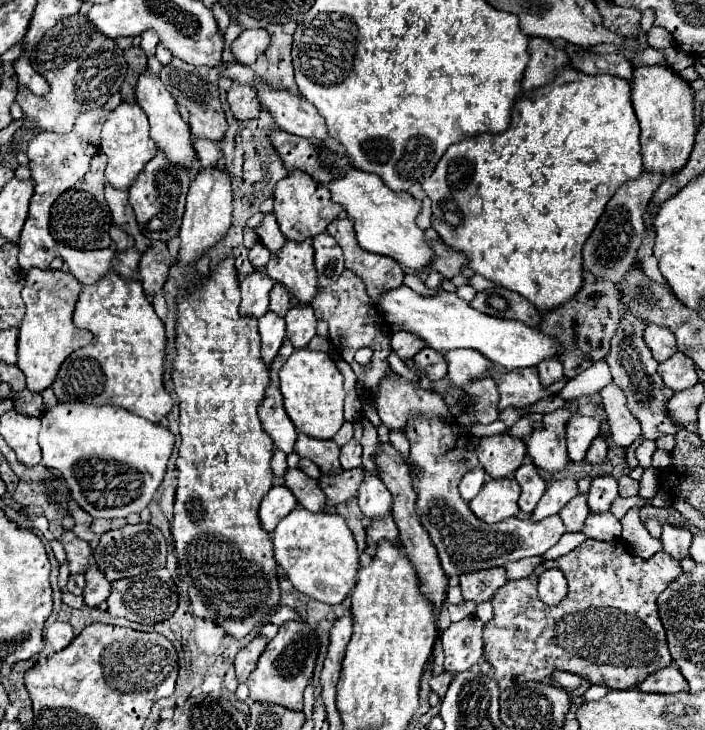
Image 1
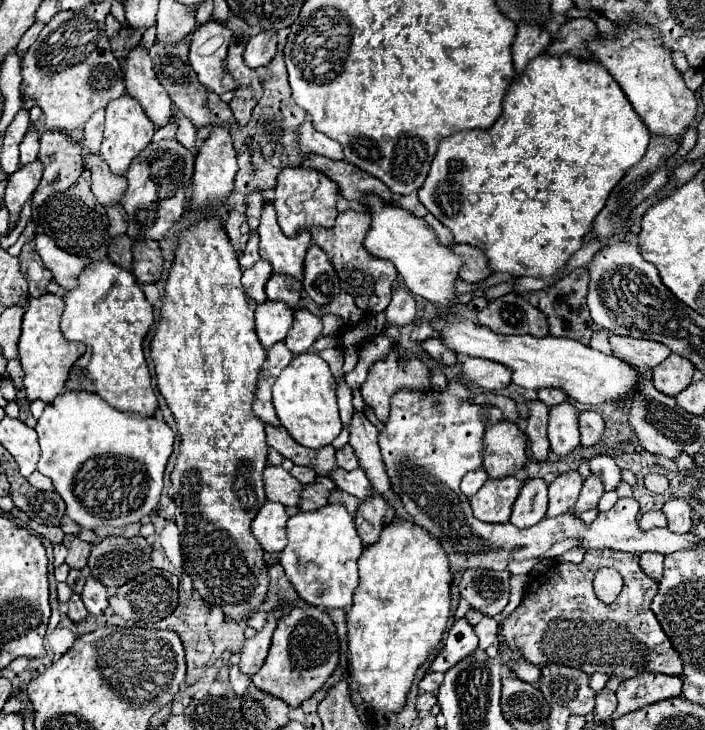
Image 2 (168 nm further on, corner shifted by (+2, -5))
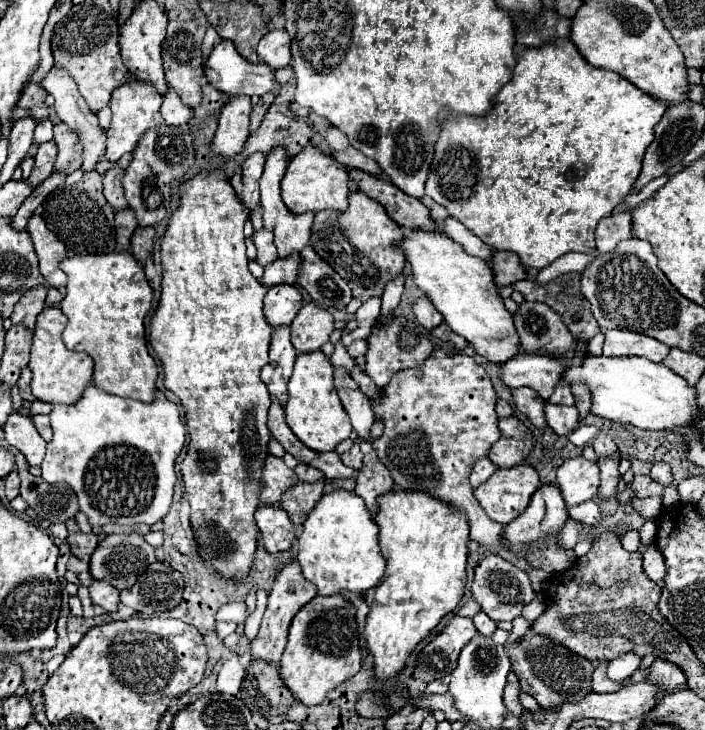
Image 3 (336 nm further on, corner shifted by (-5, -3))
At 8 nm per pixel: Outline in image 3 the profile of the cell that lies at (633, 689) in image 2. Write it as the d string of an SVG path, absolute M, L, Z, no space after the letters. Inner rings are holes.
M660 658L650 666L650 676L646 680L662 686L668 692L678 690L686 684L686 678L684 678L684 672L680 670L680 666L676 666L674 662L668 662L668 660L660 660Z

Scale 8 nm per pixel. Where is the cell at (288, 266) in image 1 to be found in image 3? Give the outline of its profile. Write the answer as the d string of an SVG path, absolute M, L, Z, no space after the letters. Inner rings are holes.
M276 146L270 154L266 154L266 162L264 162L264 174L260 178L260 192L262 192L262 206L264 206L264 226L268 230L274 230L274 244L278 248L278 254L284 258L288 256L292 250L300 252L304 246L308 246L310 242L310 228L312 228L312 212L306 214L290 214L290 210L286 210L286 204L280 198L280 182L282 176L286 172L288 166L288 154L282 146Z

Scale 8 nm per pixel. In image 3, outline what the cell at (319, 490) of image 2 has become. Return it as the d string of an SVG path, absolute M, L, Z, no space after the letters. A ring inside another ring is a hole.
M324 480L312 484L298 482L286 494L282 494L280 506L288 512L292 524L302 524L308 518L310 510L318 504L318 498L322 498L322 488L324 488Z

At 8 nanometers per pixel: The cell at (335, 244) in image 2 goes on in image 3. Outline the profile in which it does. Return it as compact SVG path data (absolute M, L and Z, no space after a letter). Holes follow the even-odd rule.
M352 192L350 206L342 214L338 214L338 210L316 212L310 246L348 282L352 296L366 302L370 296L382 296L386 282L402 272L406 262L398 248L402 238L404 228L386 214L378 200L368 198L364 192Z

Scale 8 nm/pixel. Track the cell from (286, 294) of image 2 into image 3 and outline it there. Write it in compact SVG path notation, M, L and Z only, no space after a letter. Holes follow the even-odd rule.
M290 254L290 258L276 258L274 262L270 262L270 266L264 268L262 282L266 286L276 286L276 284L294 284L294 286L298 286L296 284L298 264L300 264L298 254Z

